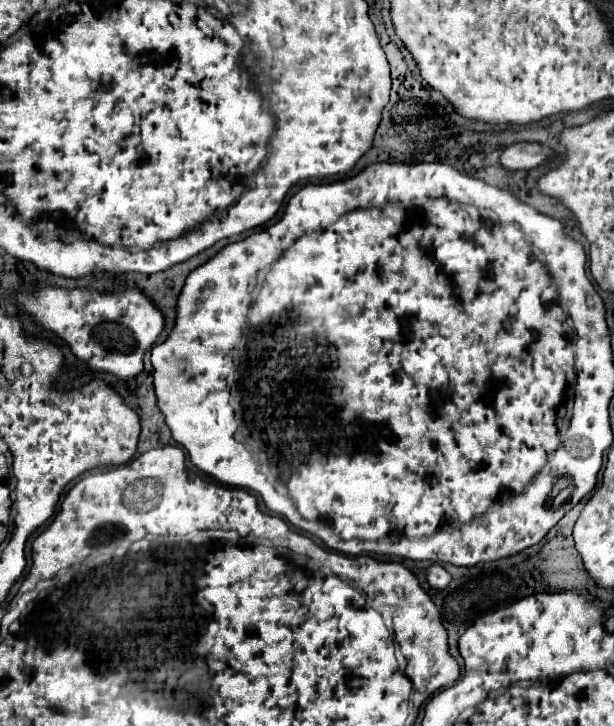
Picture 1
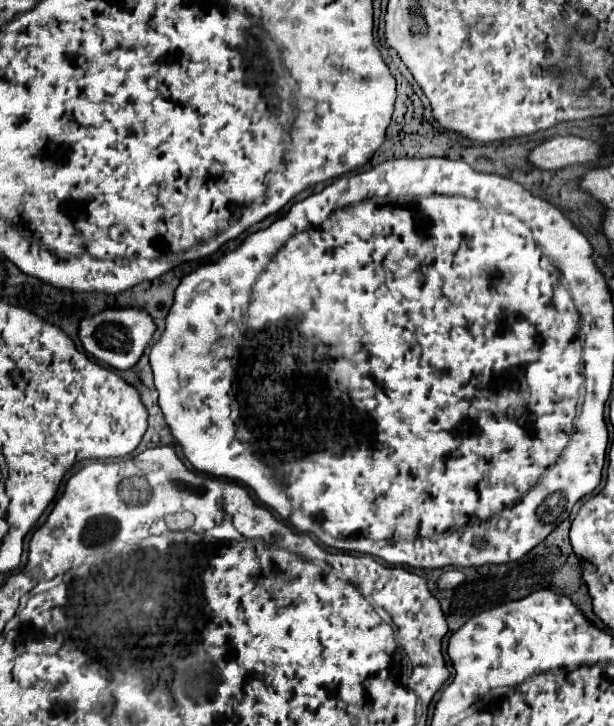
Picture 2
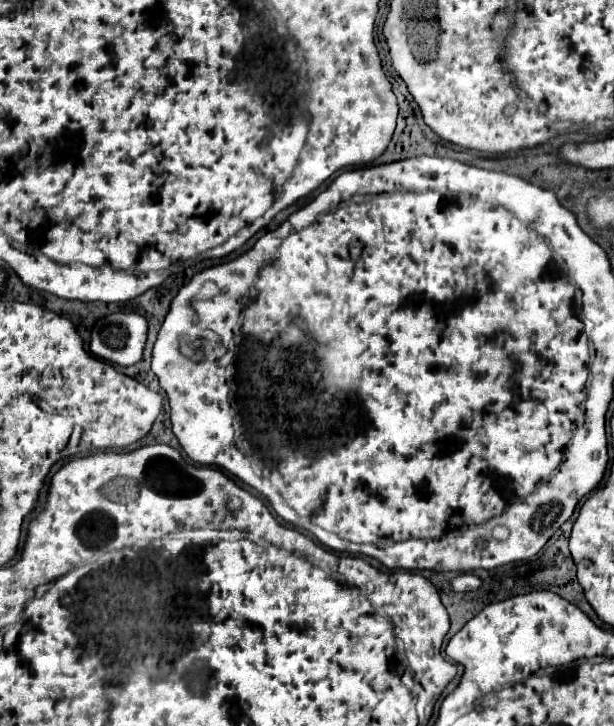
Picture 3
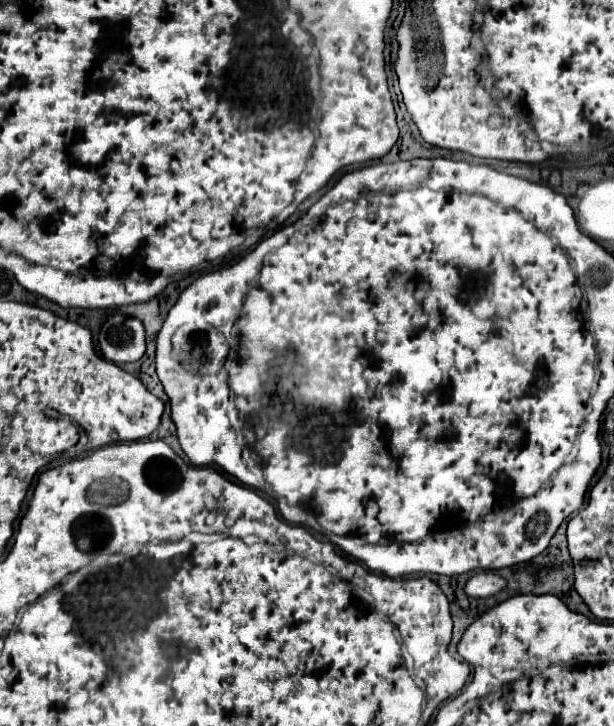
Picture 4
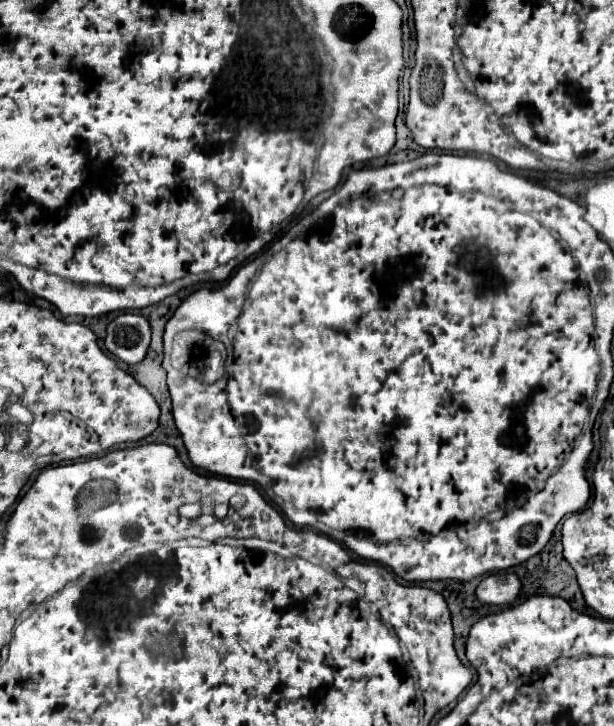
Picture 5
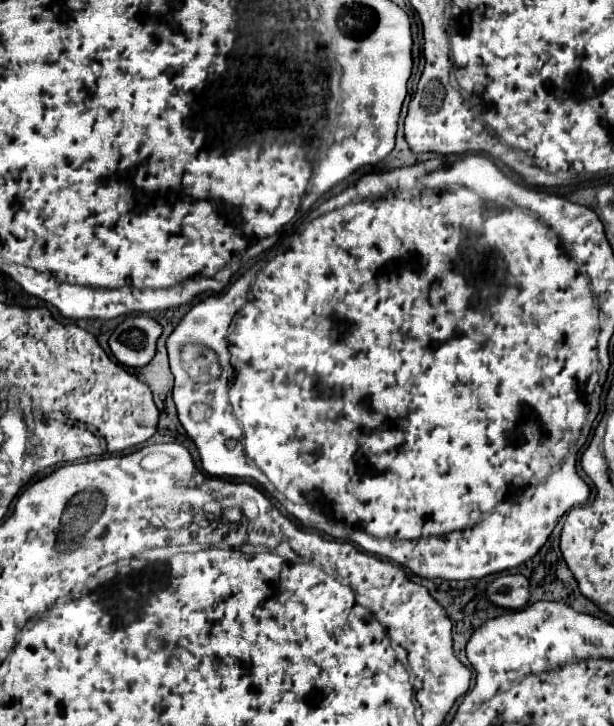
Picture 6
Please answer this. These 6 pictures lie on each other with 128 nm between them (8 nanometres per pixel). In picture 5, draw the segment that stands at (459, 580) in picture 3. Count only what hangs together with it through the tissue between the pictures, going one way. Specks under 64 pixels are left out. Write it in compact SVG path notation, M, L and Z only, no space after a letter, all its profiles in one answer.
M496 572L486 576L478 584L476 598L484 604L506 606L516 600L518 592L520 592L520 580L514 572Z

